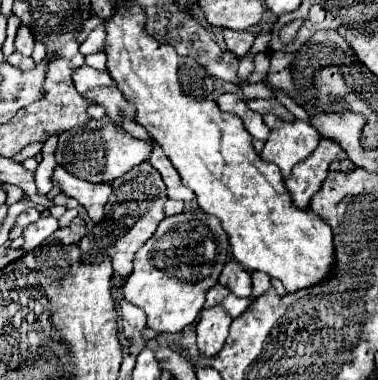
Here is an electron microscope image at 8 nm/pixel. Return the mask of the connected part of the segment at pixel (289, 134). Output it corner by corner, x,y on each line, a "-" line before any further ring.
265,113
263,119
271,129
271,135
265,141
261,159
275,163
281,169
283,177
289,177
293,165
311,155
317,149
321,137
309,123
299,119
285,121
273,113

